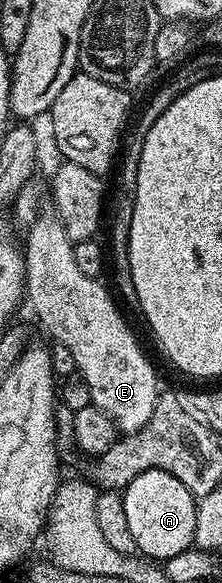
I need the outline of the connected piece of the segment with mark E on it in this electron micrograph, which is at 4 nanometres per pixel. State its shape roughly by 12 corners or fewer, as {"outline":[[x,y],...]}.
{"outline":[[46,212],[24,234],[28,306],[92,405],[134,434],[158,374],[115,295]]}

